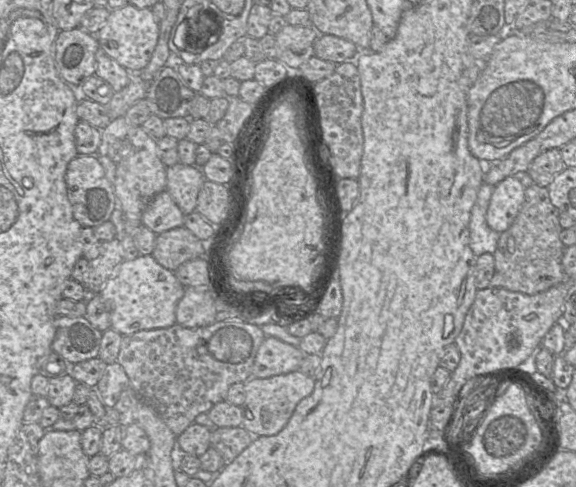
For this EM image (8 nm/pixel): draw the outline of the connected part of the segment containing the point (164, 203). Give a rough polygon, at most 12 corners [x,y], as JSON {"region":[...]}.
{"region":[[167,191],[143,210],[156,235],[184,225],[185,215]]}

